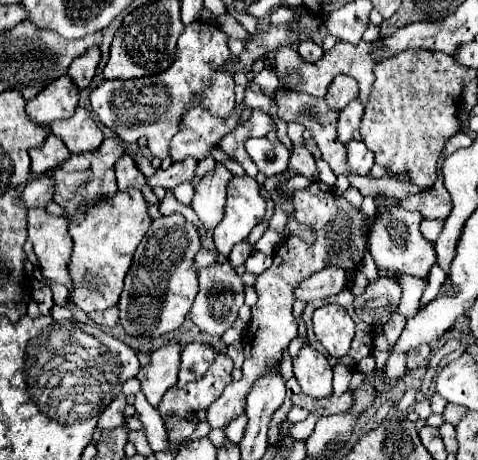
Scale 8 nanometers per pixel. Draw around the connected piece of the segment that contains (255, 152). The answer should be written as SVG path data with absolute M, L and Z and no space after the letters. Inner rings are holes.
M268 137L248 139L248 155L256 163L258 171L266 177L284 173L288 169L290 151L282 143L272 143Z

